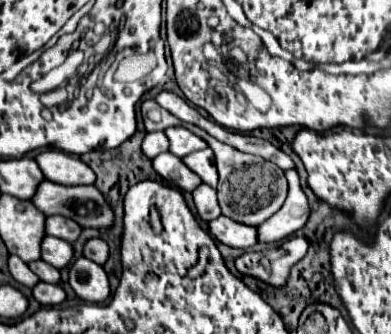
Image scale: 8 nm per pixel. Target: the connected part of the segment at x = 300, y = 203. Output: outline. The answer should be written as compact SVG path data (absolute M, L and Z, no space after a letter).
M287 170L285 176L289 180L289 196L285 204L259 226L259 242L281 242L299 228L303 228L309 218L307 196L299 184L297 170Z

